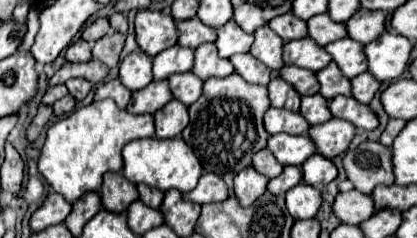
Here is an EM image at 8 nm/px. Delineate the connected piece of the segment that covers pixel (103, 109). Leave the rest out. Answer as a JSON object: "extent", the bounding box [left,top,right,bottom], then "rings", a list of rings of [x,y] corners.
{"extent":[39,99,155,203],"rings":[[[113,99],[93,101],[49,127],[45,145],[39,157],[39,173],[47,179],[53,191],[61,193],[69,203],[75,203],[83,193],[97,191],[107,171],[121,171],[121,149],[133,139],[155,135],[153,115],[133,115],[119,109]]]}

